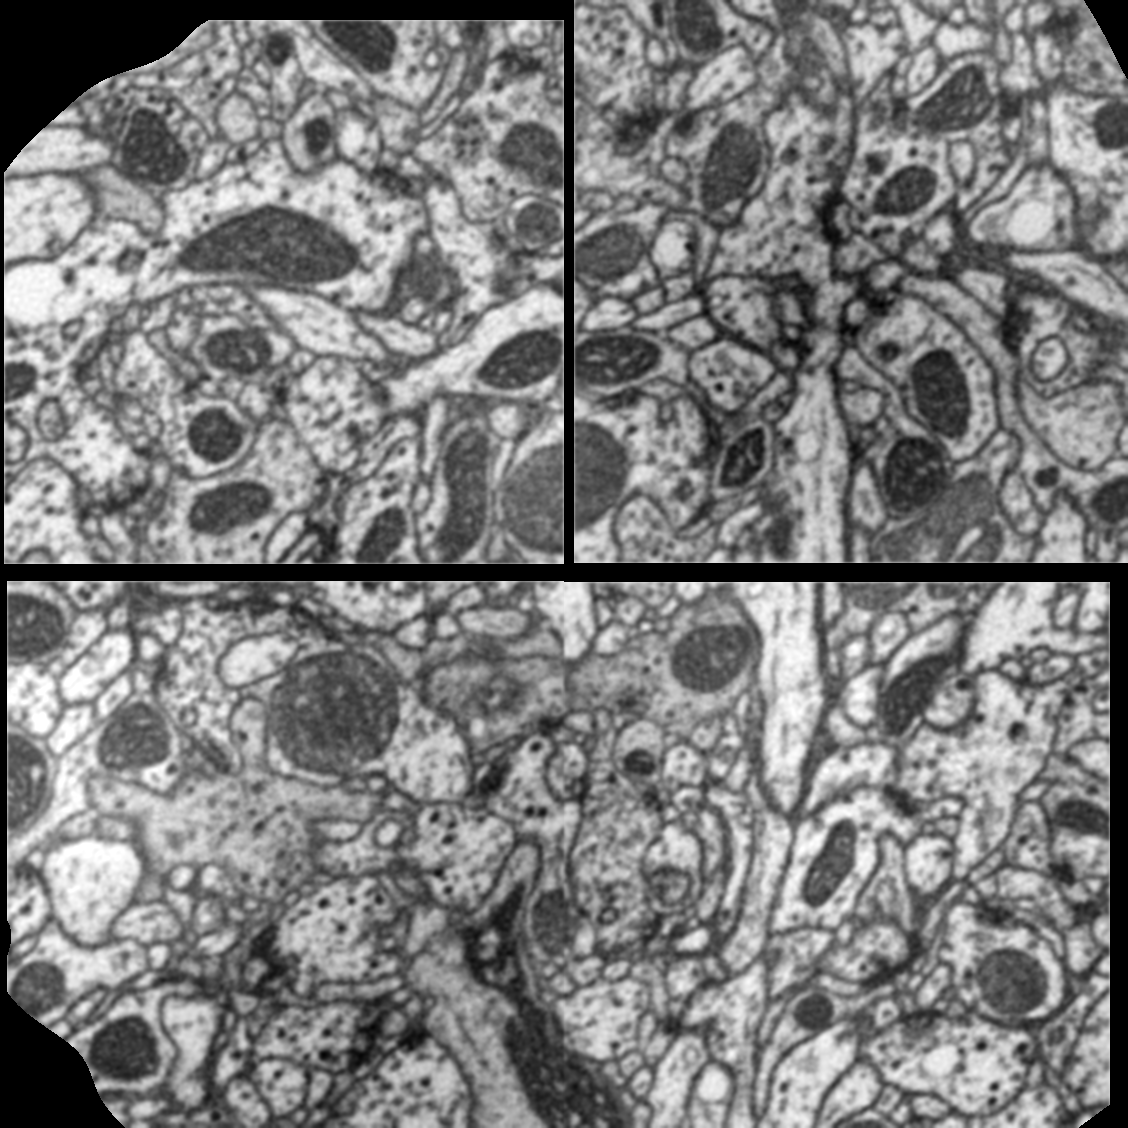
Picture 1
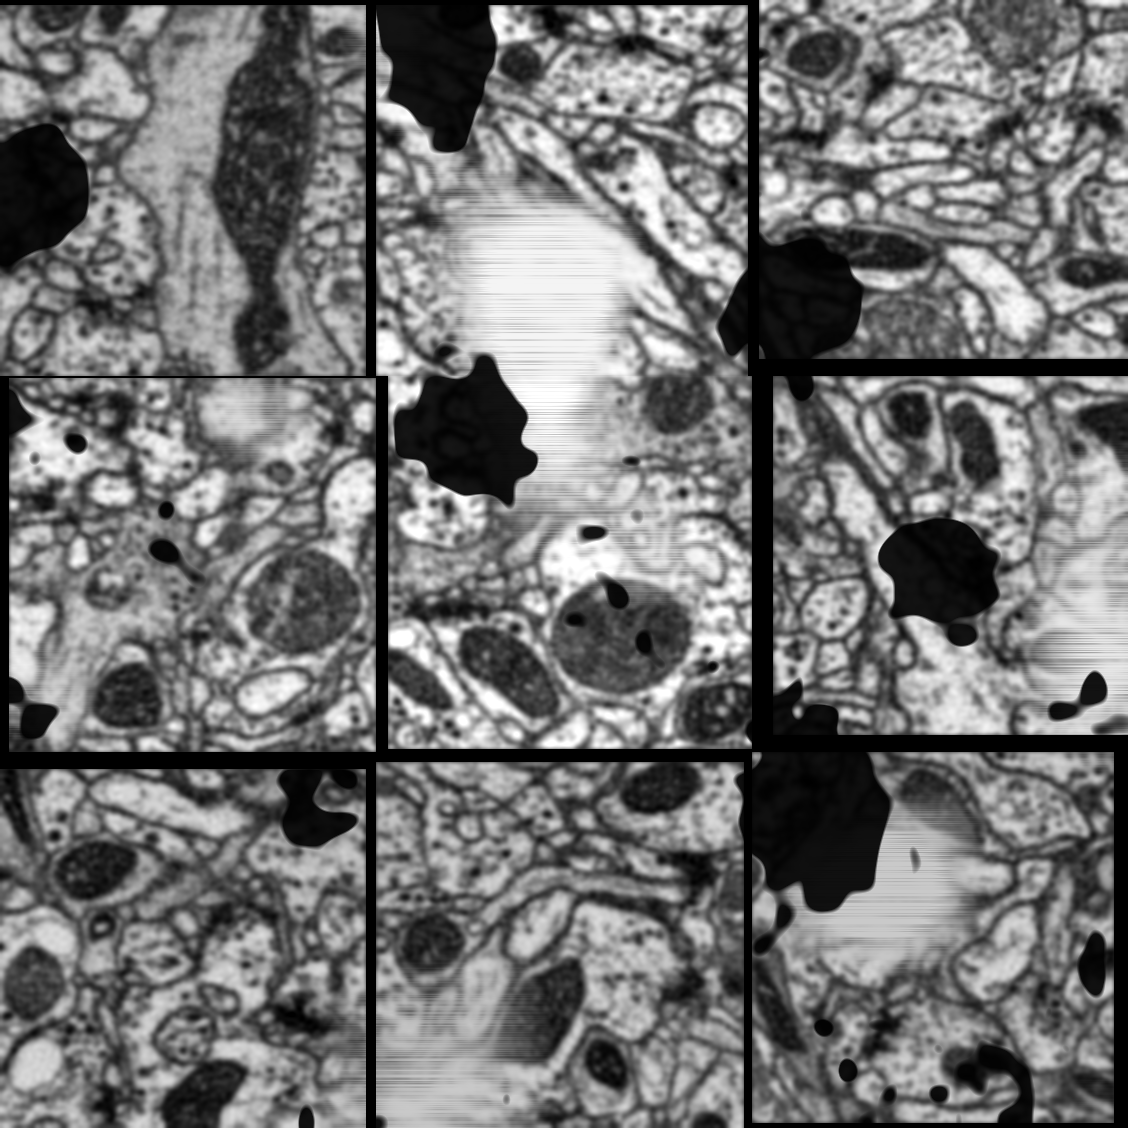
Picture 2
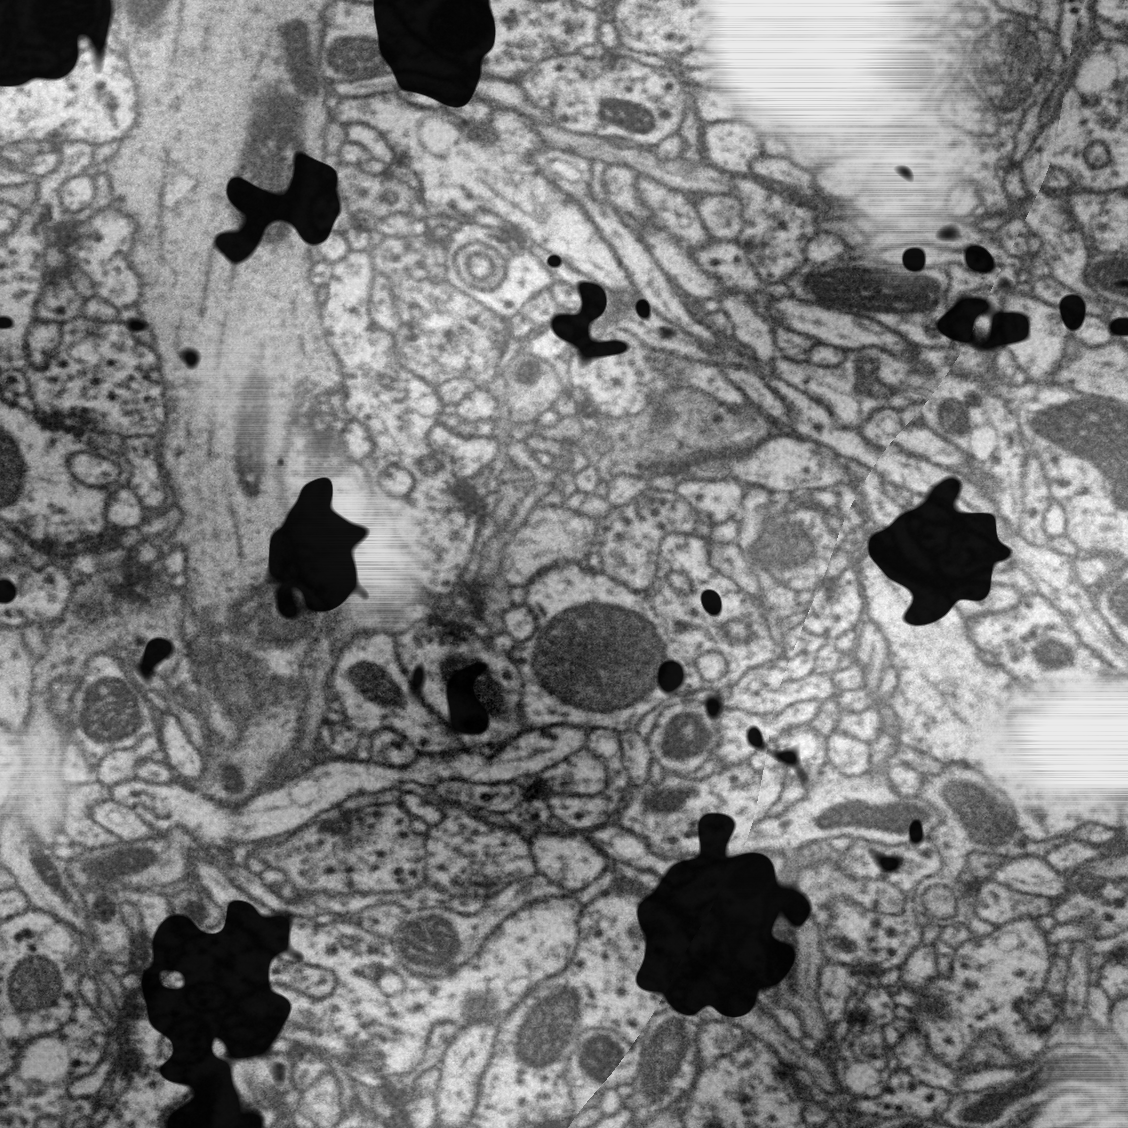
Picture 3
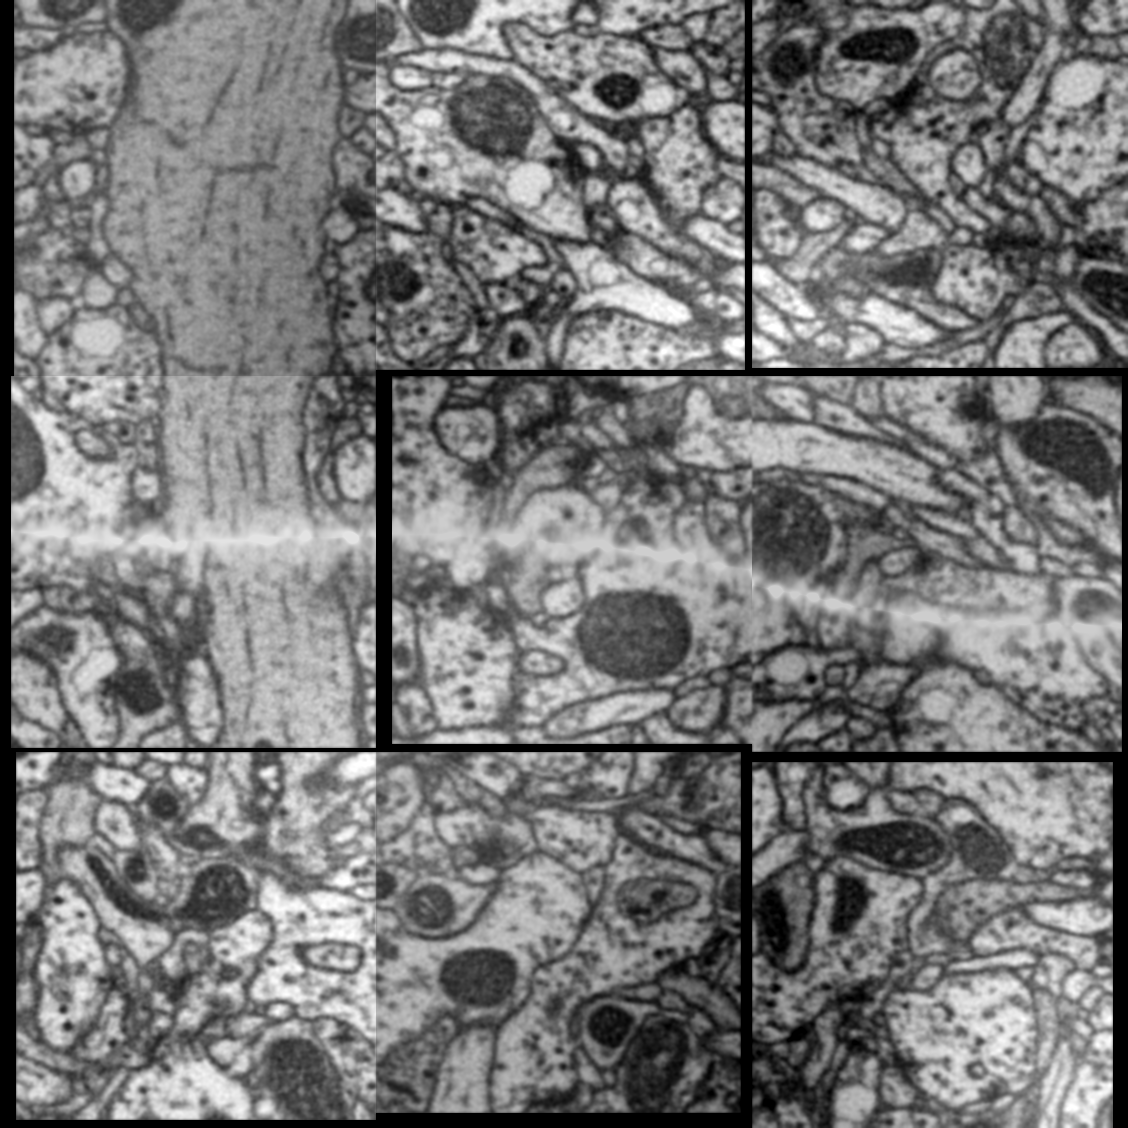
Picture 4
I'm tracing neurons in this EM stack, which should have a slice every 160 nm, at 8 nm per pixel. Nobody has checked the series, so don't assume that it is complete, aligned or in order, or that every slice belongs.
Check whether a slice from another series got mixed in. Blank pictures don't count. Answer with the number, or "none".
none

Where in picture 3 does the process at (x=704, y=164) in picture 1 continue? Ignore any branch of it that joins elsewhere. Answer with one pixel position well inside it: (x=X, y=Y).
(x=976, y=818)

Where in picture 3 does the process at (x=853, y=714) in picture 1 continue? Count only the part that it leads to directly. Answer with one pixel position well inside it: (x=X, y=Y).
(x=846, y=331)

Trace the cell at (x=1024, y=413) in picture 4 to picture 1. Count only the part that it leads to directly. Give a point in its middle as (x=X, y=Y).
(x=1016, y=618)

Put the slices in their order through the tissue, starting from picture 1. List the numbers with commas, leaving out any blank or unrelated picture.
1, 2, 3, 4

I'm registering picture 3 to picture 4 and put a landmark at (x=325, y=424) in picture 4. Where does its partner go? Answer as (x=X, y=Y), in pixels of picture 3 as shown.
(x=320, y=446)

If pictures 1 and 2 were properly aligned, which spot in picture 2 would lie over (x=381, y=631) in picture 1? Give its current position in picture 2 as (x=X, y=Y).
(x=393, y=632)

